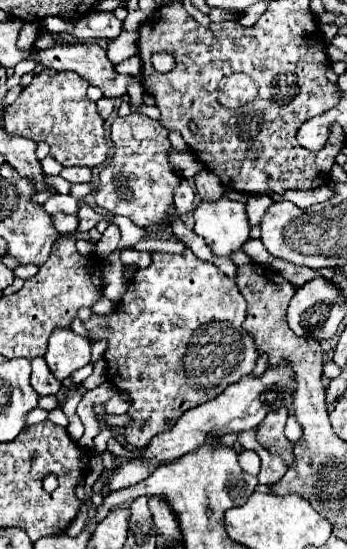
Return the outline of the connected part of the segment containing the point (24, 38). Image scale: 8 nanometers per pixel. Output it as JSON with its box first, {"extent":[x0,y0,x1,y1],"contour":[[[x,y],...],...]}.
{"extent":[17,25,39,51],"contour":[[[23,25],[21,33],[19,33],[19,39],[17,39],[17,47],[21,51],[29,51],[33,49],[33,41],[37,39],[37,31],[39,31],[39,25]]]}

